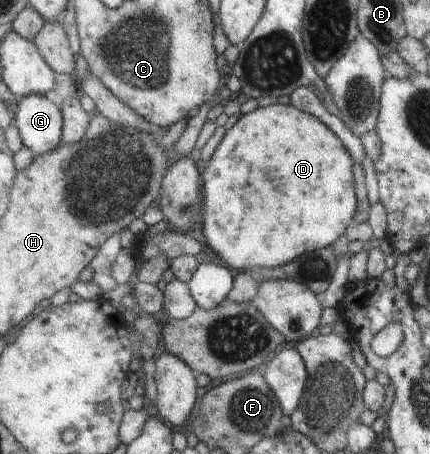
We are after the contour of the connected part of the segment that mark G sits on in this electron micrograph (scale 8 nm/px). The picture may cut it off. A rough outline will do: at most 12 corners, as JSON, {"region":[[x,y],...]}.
{"region":[[45,95],[18,101],[16,121],[38,156],[61,141],[61,110]]}

